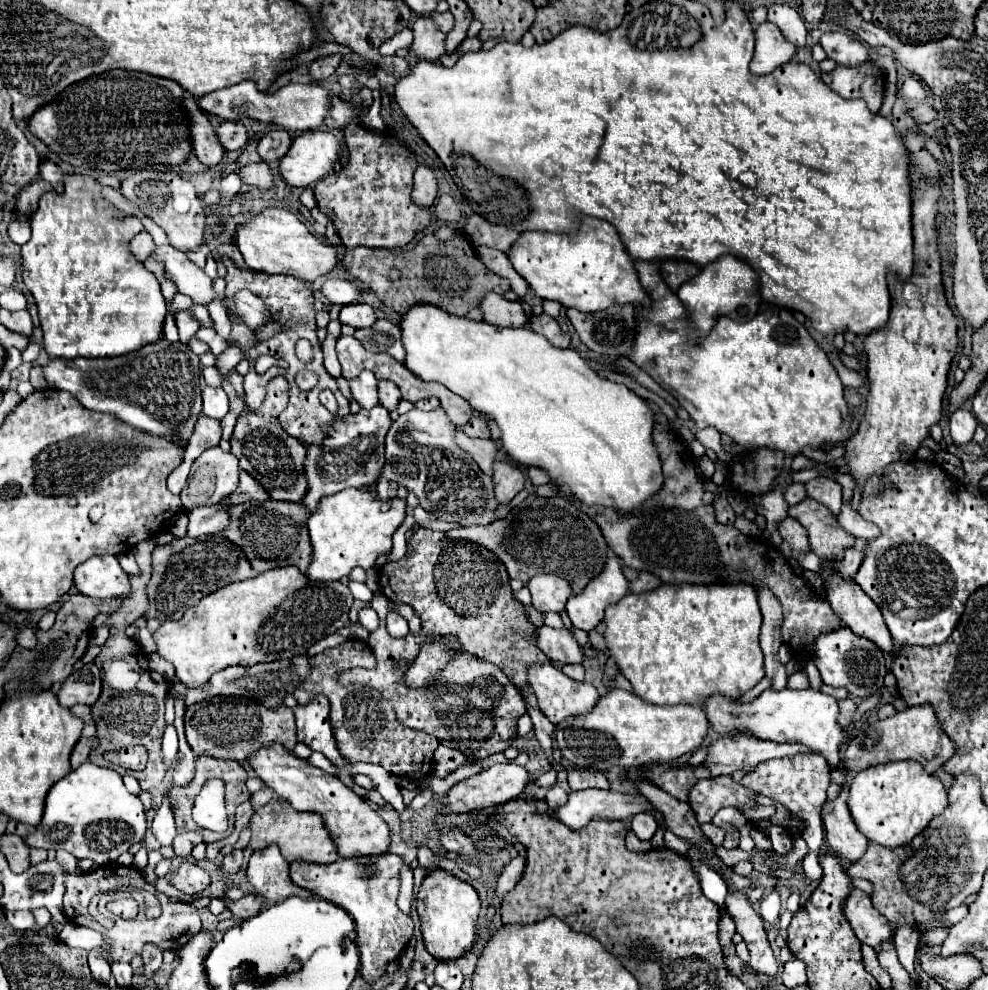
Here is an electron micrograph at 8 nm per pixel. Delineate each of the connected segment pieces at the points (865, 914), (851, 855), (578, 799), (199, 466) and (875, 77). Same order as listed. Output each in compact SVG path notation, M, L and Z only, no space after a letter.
M853 888L845 898L843 914L855 930L857 938L875 950L879 950L879 944L883 940L889 940L893 936L887 920L873 908L869 894L859 888Z
M843 788L835 802L825 802L821 816L831 852L843 860L857 862L865 854L869 840L857 830L851 818L847 808L847 794L849 790Z
M579 790L579 792L569 792L567 802L563 806L551 808L547 804L547 800L535 800L537 806L537 814L541 816L549 816L549 818L557 818L559 822L563 822L565 826L569 826L571 830L581 830L585 828L585 824L593 818L607 818L607 820L625 820L627 816L635 816L639 812L651 812L651 806L647 806L649 802L645 802L643 796L629 796L629 794L621 794L621 792L613 792L613 790Z
M219 446L205 450L191 466L189 480L181 492L181 506L185 510L193 510L197 506L211 506L225 500L229 494L237 490L239 484L239 462L231 452L223 452Z
M865 62L861 66L837 66L833 72L821 74L821 78L839 96L863 98L871 112L879 112L885 80L883 72L873 62Z

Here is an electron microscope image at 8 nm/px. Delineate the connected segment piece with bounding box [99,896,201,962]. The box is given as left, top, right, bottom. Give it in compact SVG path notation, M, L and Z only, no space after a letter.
M159 896L163 912L159 918L147 918L145 914L139 914L134 920L124 920L117 917L113 928L105 928L103 936L109 940L109 948L99 950L99 954L107 962L131 962L133 956L141 954L143 944L153 942L161 950L177 950L181 948L191 936L195 936L201 930L201 920L197 914L197 908L183 904L183 902L169 902L167 896Z

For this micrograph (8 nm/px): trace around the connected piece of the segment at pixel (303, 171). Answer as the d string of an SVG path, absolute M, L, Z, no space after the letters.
M331 130L301 132L281 158L279 172L291 186L309 186L329 174L339 160L339 136Z

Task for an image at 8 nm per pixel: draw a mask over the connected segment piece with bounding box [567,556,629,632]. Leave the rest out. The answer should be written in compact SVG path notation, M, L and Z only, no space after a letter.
M609 556L605 570L601 570L601 574L597 574L597 578L593 578L589 586L585 586L585 592L567 600L567 614L573 626L585 632L593 630L603 620L605 608L627 594L627 586L629 582L623 576L619 558Z

